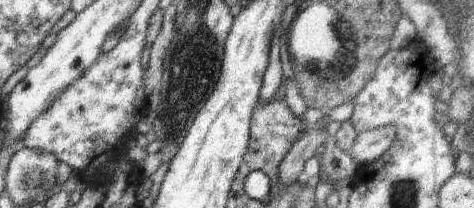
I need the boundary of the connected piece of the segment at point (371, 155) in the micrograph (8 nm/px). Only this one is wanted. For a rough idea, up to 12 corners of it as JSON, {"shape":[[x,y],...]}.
{"shape":[[392,125],[357,133],[349,153],[366,166],[388,152]]}

